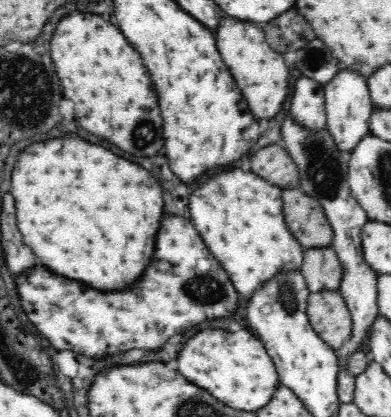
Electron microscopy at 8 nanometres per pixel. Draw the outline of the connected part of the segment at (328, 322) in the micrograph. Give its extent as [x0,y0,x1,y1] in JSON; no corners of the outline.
[306,290,351,350]

